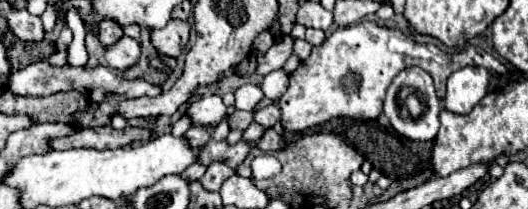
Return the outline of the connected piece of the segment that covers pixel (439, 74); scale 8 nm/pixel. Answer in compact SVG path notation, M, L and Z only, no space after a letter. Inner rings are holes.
M371 20L337 28L321 46L313 48L307 62L303 60L299 68L289 74L289 90L279 100L279 108L283 112L281 122L285 130L303 132L339 116L375 120L383 110L389 84L401 70L409 66L419 66L429 72L439 98L445 98L445 84L453 72L451 54L445 50L433 44L417 44L401 30L389 30Z

